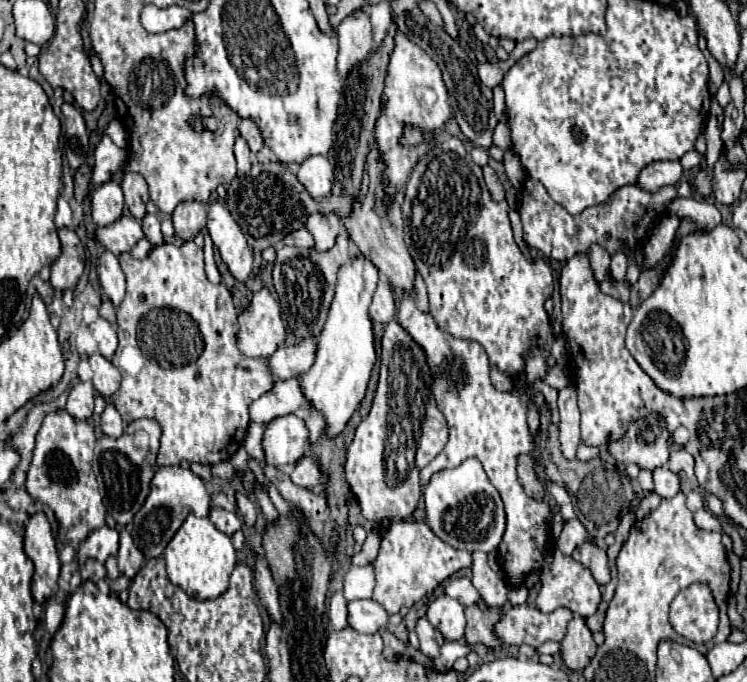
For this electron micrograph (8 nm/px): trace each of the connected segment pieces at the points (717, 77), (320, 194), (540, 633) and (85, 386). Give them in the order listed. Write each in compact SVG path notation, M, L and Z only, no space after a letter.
M698 40L698 46L700 46L702 54L704 54L706 60L708 60L710 91L715 93L716 90L714 89L718 89L724 82L724 70L722 70L722 66L720 66L720 62L716 62L716 58L708 52L706 40Z
M312 156L298 166L298 180L314 198L324 198L334 186L334 168L326 156Z
M514 606L502 612L500 622L496 624L496 634L506 644L528 644L538 648L548 640L560 642L572 616L574 614L568 608L558 608L550 614L544 614L538 608Z
M76 382L68 394L66 410L78 420L88 420L94 412L94 386L92 382Z

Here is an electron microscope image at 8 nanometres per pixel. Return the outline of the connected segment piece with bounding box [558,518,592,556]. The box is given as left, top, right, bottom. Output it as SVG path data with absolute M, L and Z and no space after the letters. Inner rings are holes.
M572 518L572 520L566 520L564 522L564 528L562 528L562 534L558 538L558 546L564 554L572 554L574 548L586 540L592 540L592 536L586 532L586 528L582 526L582 522L578 518Z

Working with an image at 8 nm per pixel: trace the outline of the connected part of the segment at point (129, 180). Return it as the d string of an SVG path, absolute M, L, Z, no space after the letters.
M126 172L124 180L122 180L122 190L124 190L124 198L126 198L126 204L132 212L132 216L136 220L142 220L146 214L146 204L150 200L148 184L144 182L144 176L134 174L134 172Z

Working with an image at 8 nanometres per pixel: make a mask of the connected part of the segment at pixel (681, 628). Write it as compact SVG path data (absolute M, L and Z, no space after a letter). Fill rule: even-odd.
M694 582L670 604L670 622L678 634L686 640L704 644L718 628L718 606L712 598L712 590L706 582Z

